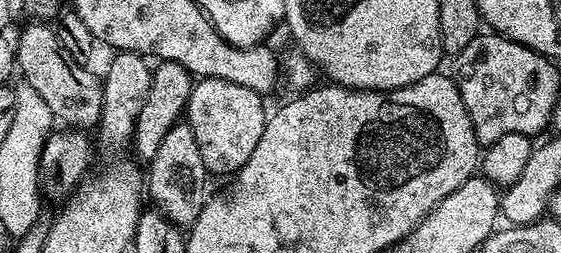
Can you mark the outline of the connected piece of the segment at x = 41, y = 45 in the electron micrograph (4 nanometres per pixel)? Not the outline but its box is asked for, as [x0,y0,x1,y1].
[16,21,102,129]

